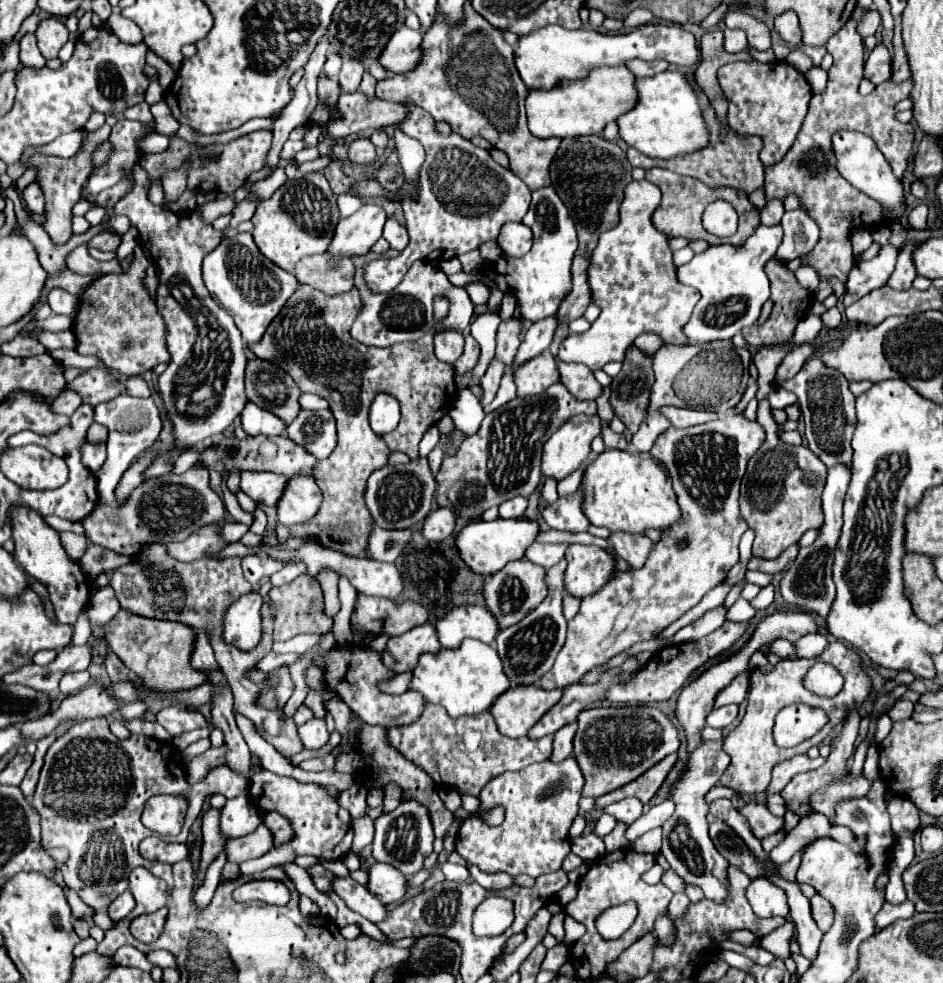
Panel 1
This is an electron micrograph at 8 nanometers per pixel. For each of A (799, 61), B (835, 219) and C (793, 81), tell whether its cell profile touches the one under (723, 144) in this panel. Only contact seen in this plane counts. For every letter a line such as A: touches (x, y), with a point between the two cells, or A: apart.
A: apart
B: touches (763, 177)
C: touches (750, 135)

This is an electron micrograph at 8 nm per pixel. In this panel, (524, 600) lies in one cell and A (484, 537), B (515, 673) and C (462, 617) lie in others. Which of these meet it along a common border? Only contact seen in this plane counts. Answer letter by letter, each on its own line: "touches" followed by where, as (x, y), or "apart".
A: touches (503, 566)
B: touches (533, 608)
C: touches (492, 616)

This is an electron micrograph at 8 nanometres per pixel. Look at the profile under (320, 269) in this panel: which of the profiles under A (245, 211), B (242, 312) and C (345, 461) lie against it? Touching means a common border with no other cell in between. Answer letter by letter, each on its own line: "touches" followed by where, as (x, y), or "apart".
A: apart
B: touches (295, 277)
C: touches (324, 291)

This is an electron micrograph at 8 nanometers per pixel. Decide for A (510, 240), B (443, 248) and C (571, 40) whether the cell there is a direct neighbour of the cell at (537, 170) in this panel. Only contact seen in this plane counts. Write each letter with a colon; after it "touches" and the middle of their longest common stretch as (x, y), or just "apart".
A: apart
B: touches (520, 179)
C: touches (518, 71)

